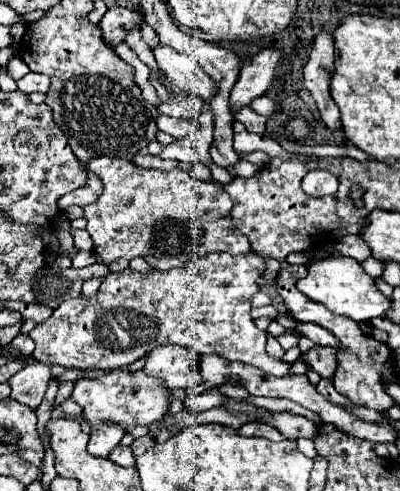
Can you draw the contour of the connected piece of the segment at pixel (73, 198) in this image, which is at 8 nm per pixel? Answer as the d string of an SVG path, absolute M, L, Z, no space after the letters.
M87 169L87 175L89 175L89 179L87 179L87 183L85 183L83 187L79 187L79 189L75 189L75 191L71 191L71 193L67 193L67 195L63 195L63 197L59 199L59 209L67 209L67 207L71 207L71 205L85 207L85 205L97 201L97 197L101 195L103 183L101 183L99 177L97 177L95 173L91 173L89 169Z

